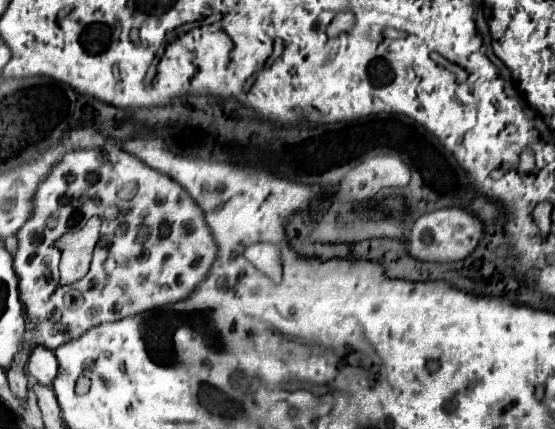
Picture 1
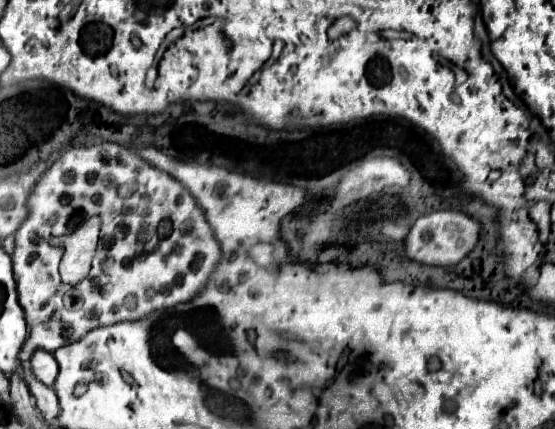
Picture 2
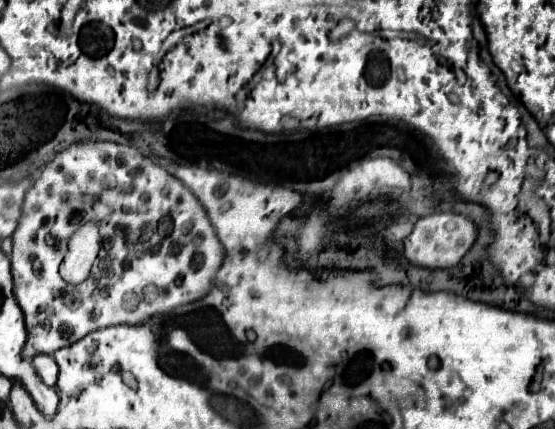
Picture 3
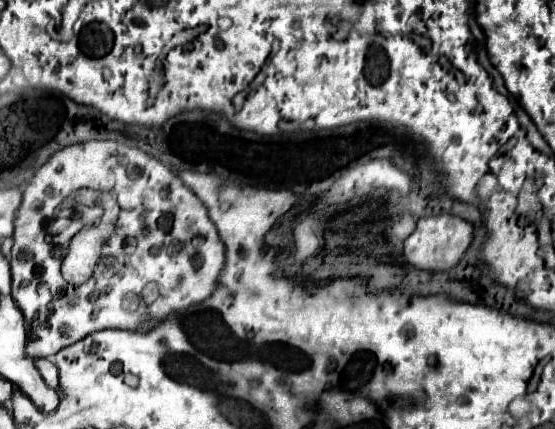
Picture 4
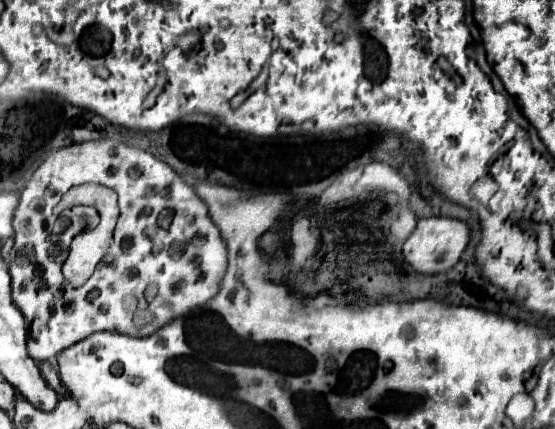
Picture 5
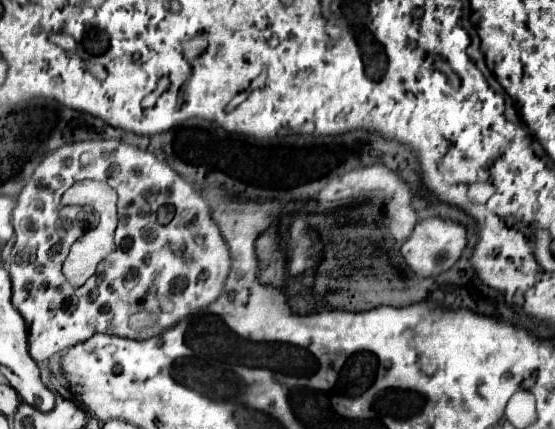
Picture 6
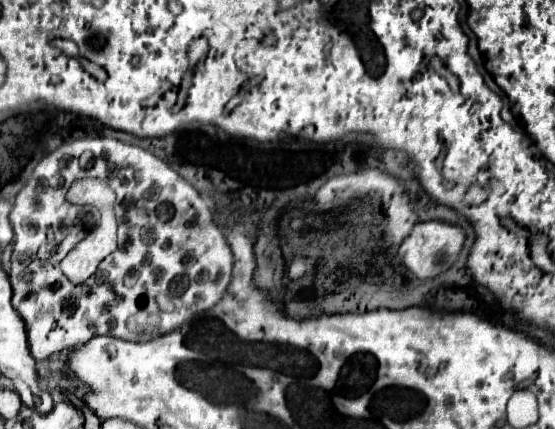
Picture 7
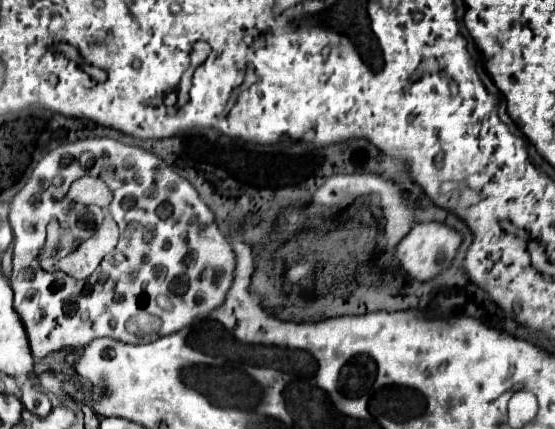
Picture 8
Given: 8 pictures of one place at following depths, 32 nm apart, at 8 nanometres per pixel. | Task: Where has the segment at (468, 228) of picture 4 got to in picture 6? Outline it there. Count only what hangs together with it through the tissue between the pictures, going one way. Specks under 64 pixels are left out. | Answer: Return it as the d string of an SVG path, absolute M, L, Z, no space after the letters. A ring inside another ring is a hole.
M428 218L416 224L412 236L402 244L400 252L406 264L418 276L438 276L456 264L464 246L466 246L466 228L462 224L452 220L442 220L442 218Z

